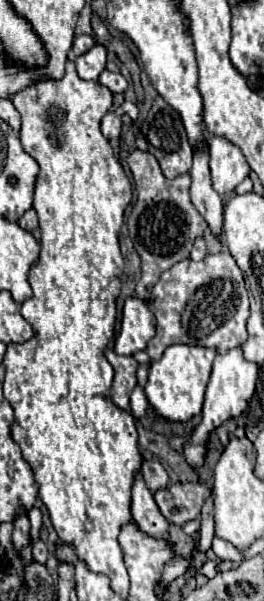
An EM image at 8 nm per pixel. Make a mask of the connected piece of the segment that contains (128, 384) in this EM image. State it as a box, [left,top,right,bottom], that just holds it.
[104,351,138,411]

